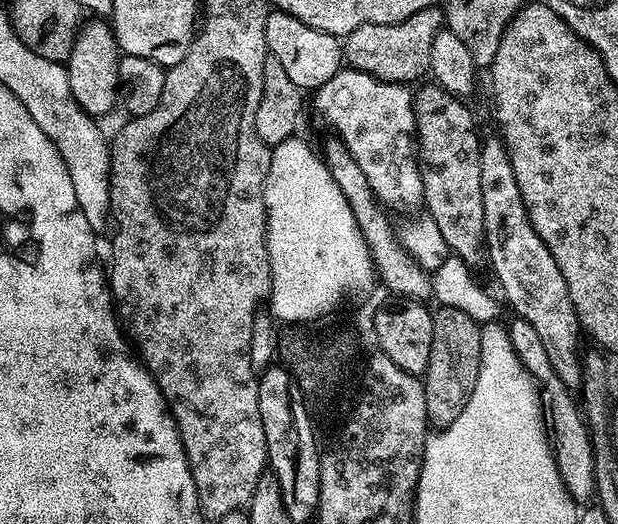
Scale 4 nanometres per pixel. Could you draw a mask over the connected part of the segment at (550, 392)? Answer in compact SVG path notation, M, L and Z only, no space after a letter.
M512 319L512 322L507 322L506 328L510 335L514 355L522 362L539 388L540 406L544 412L544 423L548 427L548 441L552 445L558 475L562 479L566 491L577 503L593 500L596 497L594 451L588 434L588 425L584 422L584 414L573 390L568 389L566 383L562 383L562 379L558 379L558 375L550 363L550 355L546 355L546 347L542 344L538 331L534 331L534 327L530 327L530 323Z

